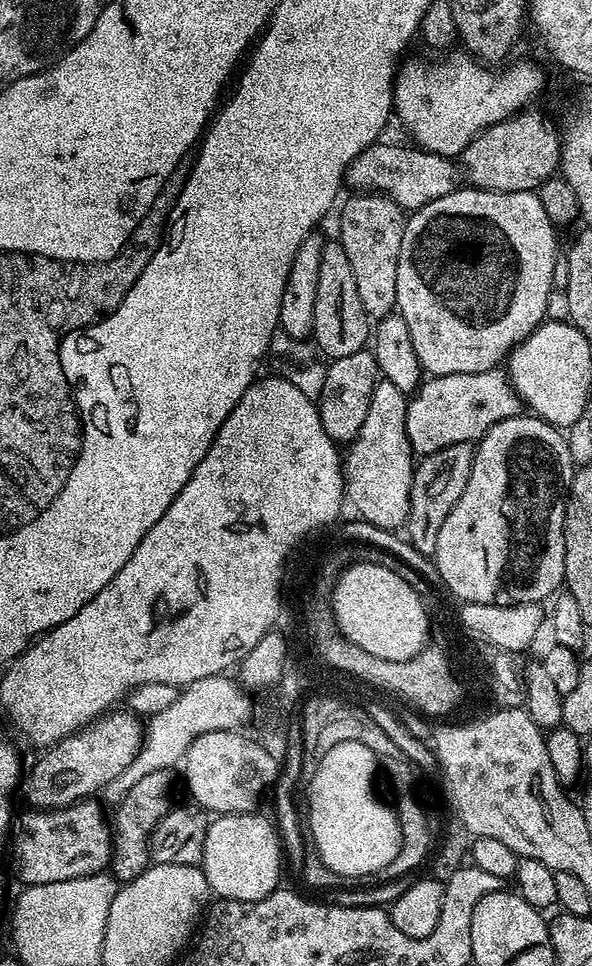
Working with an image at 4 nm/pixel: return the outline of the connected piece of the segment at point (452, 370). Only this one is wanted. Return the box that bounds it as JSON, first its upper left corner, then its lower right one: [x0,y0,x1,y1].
[395,186,557,377]

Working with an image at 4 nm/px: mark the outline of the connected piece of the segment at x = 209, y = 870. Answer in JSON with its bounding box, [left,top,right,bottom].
[199,812,282,902]

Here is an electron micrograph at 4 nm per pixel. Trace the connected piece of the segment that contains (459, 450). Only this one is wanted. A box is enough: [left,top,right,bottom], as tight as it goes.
[403,442,475,557]

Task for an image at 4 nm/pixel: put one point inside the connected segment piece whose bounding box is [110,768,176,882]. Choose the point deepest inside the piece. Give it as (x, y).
(150, 799)

